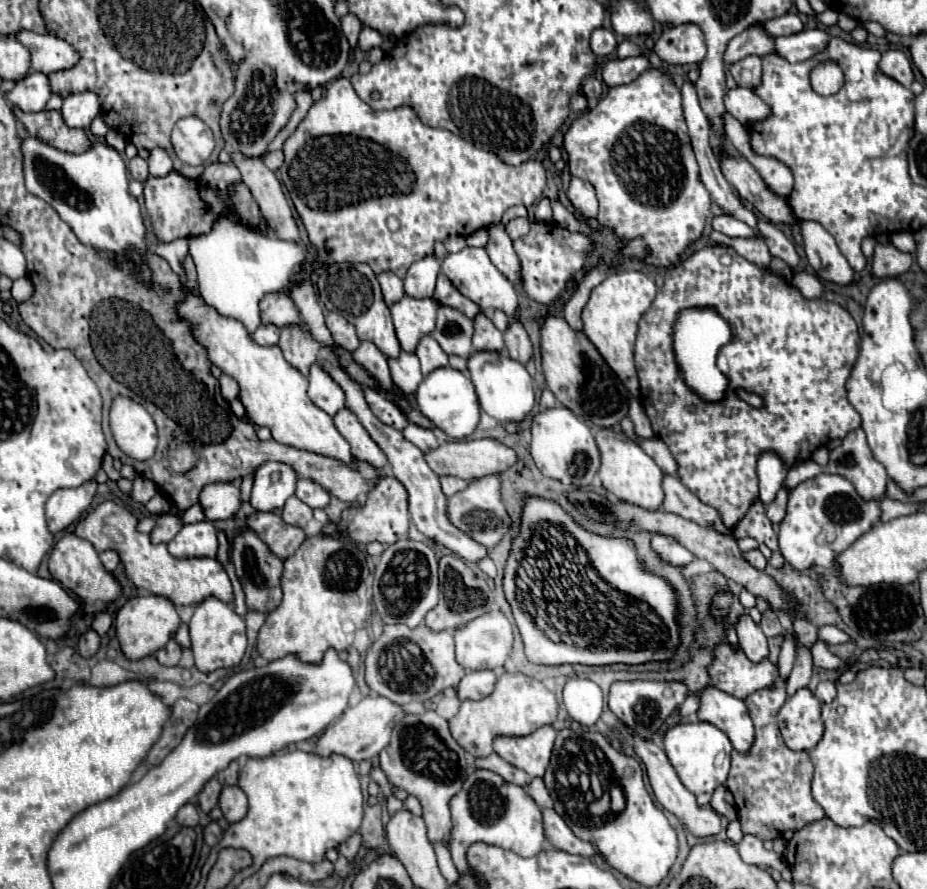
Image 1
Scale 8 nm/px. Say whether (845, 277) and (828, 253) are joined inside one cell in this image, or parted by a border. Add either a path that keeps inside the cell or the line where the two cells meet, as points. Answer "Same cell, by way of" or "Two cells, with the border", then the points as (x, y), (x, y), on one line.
Same cell, by way of (836, 266)

